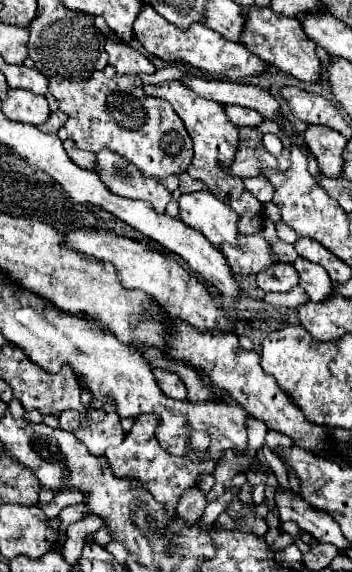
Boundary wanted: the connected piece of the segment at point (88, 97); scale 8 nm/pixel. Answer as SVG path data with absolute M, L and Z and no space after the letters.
M105 66L93 72L85 82L57 82L49 80L49 92L57 98L59 110L69 116L65 122L69 138L79 148L99 152L109 148L133 162L143 174L167 178L183 174L193 158L193 142L185 130L183 120L163 98L147 96L139 76L121 76L115 68Z

